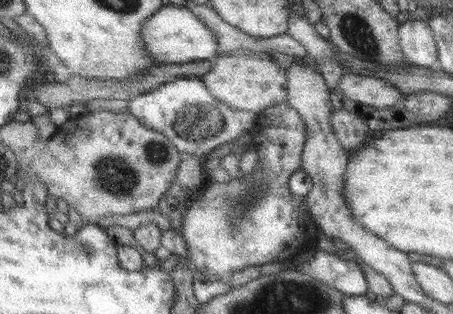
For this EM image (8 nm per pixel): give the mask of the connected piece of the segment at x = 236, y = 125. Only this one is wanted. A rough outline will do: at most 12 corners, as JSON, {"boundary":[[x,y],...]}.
{"boundary":[[202,77],[129,100],[131,112],[202,159],[259,114],[220,101]]}

